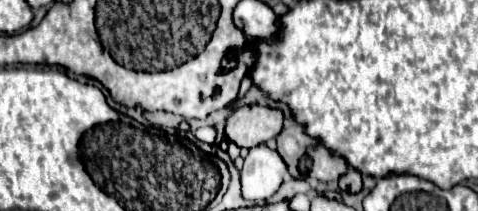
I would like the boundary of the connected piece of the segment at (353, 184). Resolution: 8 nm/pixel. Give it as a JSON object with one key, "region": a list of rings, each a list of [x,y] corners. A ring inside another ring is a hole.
{"region":[[[353,167],[339,179],[339,187],[341,187],[343,191],[357,193],[357,191],[361,191],[361,185],[363,185],[363,181],[361,181],[361,173],[359,173],[357,169],[353,169]]]}

